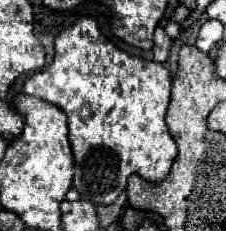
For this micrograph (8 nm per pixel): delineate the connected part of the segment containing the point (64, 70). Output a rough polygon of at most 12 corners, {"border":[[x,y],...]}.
{"border":[[85,16],[23,92],[67,114],[73,188],[113,204],[177,156],[169,62]]}

